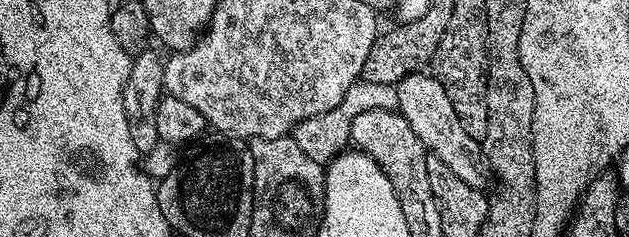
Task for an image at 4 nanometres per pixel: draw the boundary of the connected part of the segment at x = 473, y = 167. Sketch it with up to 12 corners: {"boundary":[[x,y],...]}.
{"boundary":[[398,81],[397,109],[426,150],[468,186],[491,181],[482,142],[459,123],[443,83]]}

